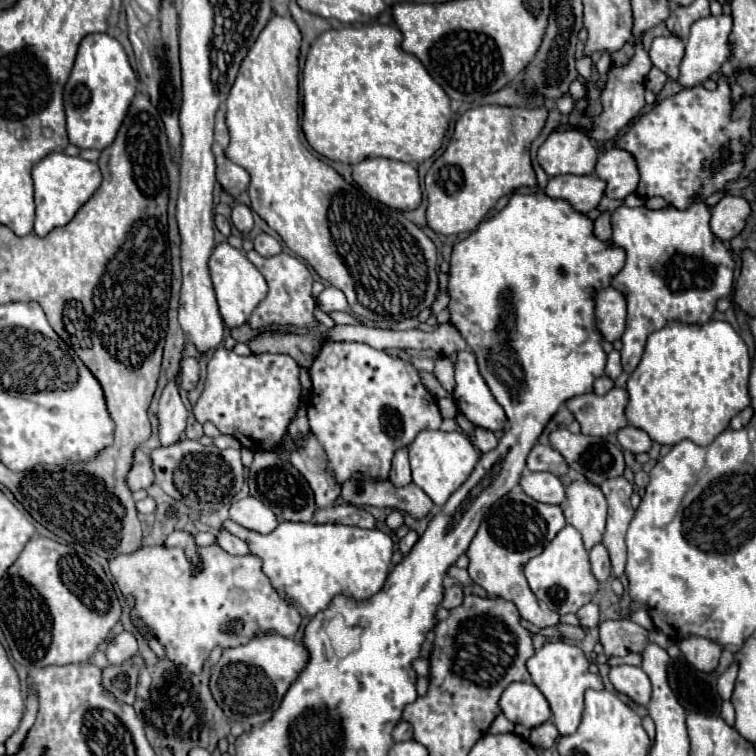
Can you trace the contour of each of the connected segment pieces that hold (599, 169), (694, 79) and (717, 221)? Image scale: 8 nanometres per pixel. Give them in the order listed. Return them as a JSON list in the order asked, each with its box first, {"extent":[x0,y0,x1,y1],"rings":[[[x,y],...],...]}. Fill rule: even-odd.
[{"extent":[595,146,639,198],"rings":[[[613,146],[599,156],[595,174],[607,182],[605,194],[609,198],[625,198],[633,194],[639,182],[635,158],[631,158],[627,150],[619,150],[619,146]]]},{"extent":[679,14,733,88],"rings":[[[721,14],[721,16],[707,16],[701,18],[699,22],[693,22],[691,26],[691,34],[685,46],[685,56],[681,62],[681,76],[679,76],[679,84],[685,88],[703,84],[709,76],[713,76],[715,72],[721,70],[721,66],[729,60],[731,56],[731,28],[733,28],[733,18],[729,14]]]},{"extent":[711,194,751,240],"rings":[[[727,194],[711,212],[711,230],[721,240],[735,238],[743,228],[745,220],[751,214],[751,206],[743,196]]]}]

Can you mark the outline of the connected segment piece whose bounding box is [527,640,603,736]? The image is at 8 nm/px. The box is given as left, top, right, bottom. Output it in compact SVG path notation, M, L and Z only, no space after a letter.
M563 640L545 644L541 650L537 650L529 660L527 660L527 670L533 678L533 684L543 692L547 698L551 712L553 712L553 724L557 726L559 734L573 734L581 722L581 712L583 712L583 694L587 688L601 690L603 682L597 674L589 672L589 662L585 654L575 646L575 644L565 644Z

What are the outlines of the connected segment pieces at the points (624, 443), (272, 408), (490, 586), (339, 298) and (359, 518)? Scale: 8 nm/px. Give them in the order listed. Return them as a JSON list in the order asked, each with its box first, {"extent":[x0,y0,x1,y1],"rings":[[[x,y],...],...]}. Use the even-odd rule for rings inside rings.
[{"extent":[617,426,651,452],"rings":[[[625,426],[623,430],[619,430],[617,442],[621,444],[623,450],[629,450],[629,452],[649,452],[651,448],[649,436],[643,430],[633,428],[633,426]]]},{"extent":[193,346,299,452],"rings":[[[219,346],[207,364],[205,388],[193,406],[199,424],[213,422],[221,434],[235,436],[241,446],[263,452],[277,450],[299,408],[299,366],[285,354],[251,354],[237,356],[233,350]]]},{"extent":[467,484,565,628],"rings":[[[517,484],[509,494],[505,494],[499,502],[495,502],[487,510],[475,538],[467,548],[467,558],[469,558],[467,570],[471,580],[481,588],[485,588],[489,596],[501,596],[513,602],[519,614],[537,628],[557,626],[559,614],[555,614],[535,598],[523,576],[523,566],[533,556],[541,554],[543,548],[555,538],[555,534],[563,526],[565,526],[565,516],[561,506],[547,506],[543,502],[535,502],[531,496],[523,494],[523,488]]]},{"extent":[317,286,349,312],"rings":[[[327,286],[319,296],[317,296],[317,306],[323,310],[323,312],[345,312],[349,310],[347,306],[347,298],[345,294],[339,290],[339,288],[333,288],[333,286]]]},{"extent":[313,506,375,528],"rings":[[[331,506],[325,510],[317,510],[313,514],[313,522],[315,524],[323,524],[323,522],[339,522],[345,526],[359,526],[359,528],[373,528],[375,520],[369,512],[365,512],[363,508],[357,506]]]}]

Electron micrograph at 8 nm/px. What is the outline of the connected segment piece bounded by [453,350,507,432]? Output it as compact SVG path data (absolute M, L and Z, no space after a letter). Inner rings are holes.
M469 350L455 356L455 382L455 404L463 416L467 414L467 420L473 426L481 426L491 432L505 428L505 412L489 392L485 380L477 370L475 356Z

